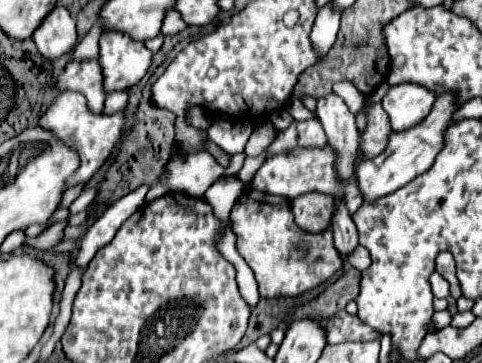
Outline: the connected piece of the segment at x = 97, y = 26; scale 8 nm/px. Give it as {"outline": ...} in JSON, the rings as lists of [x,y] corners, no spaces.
{"outline":[[[98,19],[87,35],[77,43],[71,52],[72,59],[83,61],[99,56],[99,39],[103,32],[101,20]]]}

